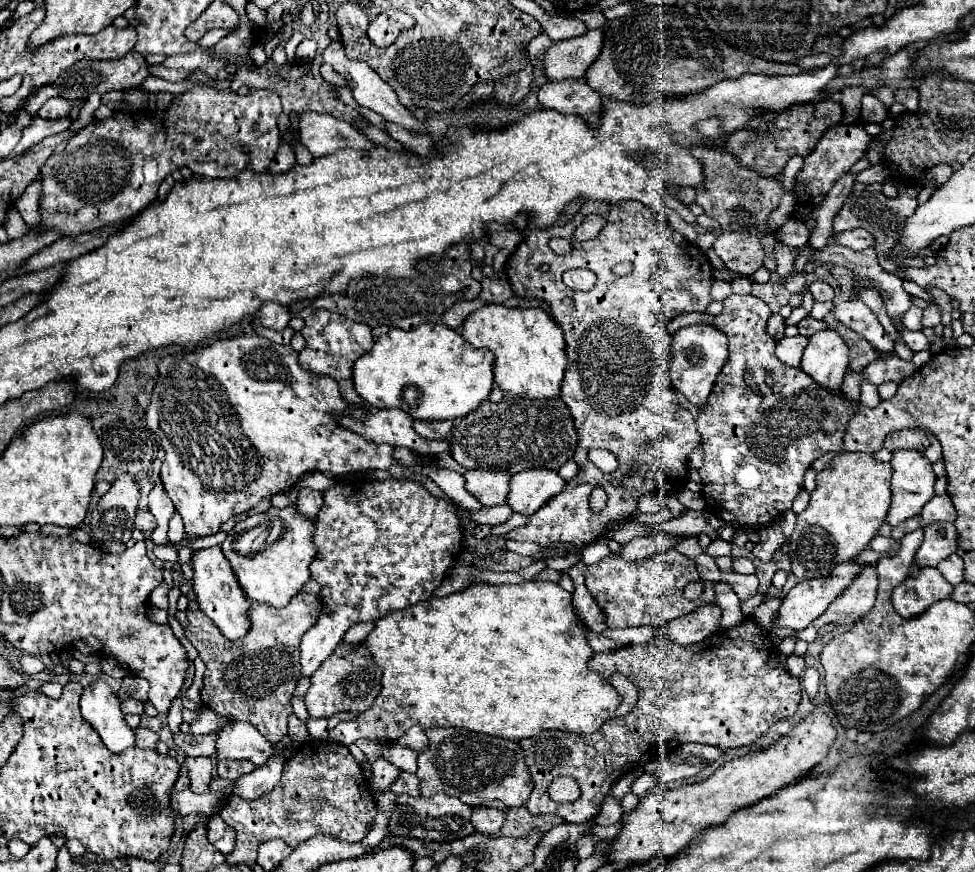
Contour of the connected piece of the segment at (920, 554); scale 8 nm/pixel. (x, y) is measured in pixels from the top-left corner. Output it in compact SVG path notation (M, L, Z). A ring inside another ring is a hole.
M935 522L923 528L923 544L915 552L915 564L919 568L923 566L937 566L943 558L951 556L957 550L957 540L955 540L955 526L945 522Z

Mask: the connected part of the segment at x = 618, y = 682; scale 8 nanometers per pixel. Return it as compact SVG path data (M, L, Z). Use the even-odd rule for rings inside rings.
M617 674L615 680L611 680L611 684L613 684L613 688L619 692L619 696L621 696L621 704L617 706L615 716L627 714L627 712L635 706L635 702L637 702L637 690L635 690L635 686L631 684L631 680L627 680L627 678L621 676L621 674Z

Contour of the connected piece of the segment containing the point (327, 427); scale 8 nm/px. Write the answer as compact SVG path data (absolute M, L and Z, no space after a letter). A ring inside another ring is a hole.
M253 334L253 336L235 336L235 338L215 340L213 344L197 348L195 352L167 356L159 362L159 380L157 380L157 386L151 394L151 404L145 410L145 420L147 420L147 426L161 438L161 444L165 448L165 460L161 466L163 488L165 488L167 496L173 500L175 510L181 514L183 524L185 524L185 532L189 536L207 536L207 534L219 532L219 526L223 522L227 522L235 514L251 510L261 500L271 498L277 492L285 492L285 490L293 488L297 484L297 480L307 472L315 472L315 470L325 472L327 470L327 472L333 472L335 476L343 476L347 472L365 472L365 470L381 468L381 470L389 470L391 476L395 476L395 478L407 478L405 472L409 468L399 466L393 460L393 446L369 442L363 436L357 436L357 432L349 432L347 428L341 428L341 424L337 424L337 416L341 416L341 412L345 412L345 400L341 400L341 392L337 388L337 382L329 380L329 376L313 376L313 372L305 372L305 368L301 368L299 360L297 360L297 356L299 354L291 346L281 346L281 344L275 344L275 342L259 336L259 334Z

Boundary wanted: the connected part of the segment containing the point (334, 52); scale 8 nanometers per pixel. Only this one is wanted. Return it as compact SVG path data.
M331 40L329 46L327 46L321 54L323 54L323 60L325 60L329 66L333 66L333 70L347 80L347 86L349 86L349 90L353 92L353 98L355 98L361 106L365 106L365 108L369 108L369 110L381 114L387 122L395 122L395 124L399 124L399 126L403 126L403 128L409 128L409 130L415 130L415 132L423 132L419 120L415 120L415 118L407 112L407 108L399 104L397 94L393 92L393 88L391 88L385 80L381 80L381 76L377 76L377 72L373 72L373 68L369 68L369 64L365 64L365 62L361 62L361 60L349 60L349 58L345 56L341 40Z

